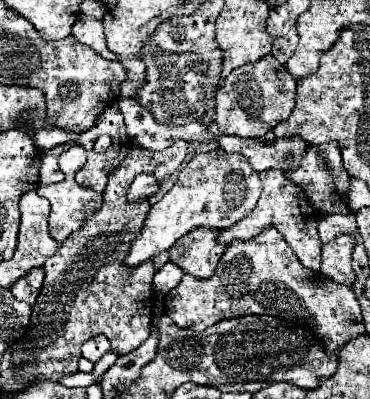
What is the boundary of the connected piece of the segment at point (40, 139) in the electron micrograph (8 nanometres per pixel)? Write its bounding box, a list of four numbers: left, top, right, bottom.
[32,127,74,151]

